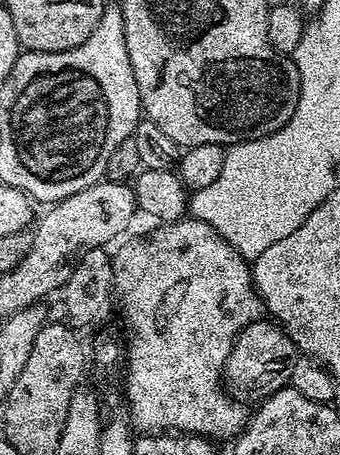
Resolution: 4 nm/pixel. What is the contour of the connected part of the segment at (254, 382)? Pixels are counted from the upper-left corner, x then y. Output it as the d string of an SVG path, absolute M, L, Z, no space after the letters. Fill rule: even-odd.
M259 317L254 322L249 323L245 329L234 339L232 345L232 353L226 362L226 368L222 370L222 378L224 380L225 394L232 399L239 401L261 401L267 395L276 393L281 387L287 386L290 382L289 369L294 364L294 360L300 354L300 348L297 343L292 341L292 337L288 332L282 330L277 322L271 321L269 318Z

